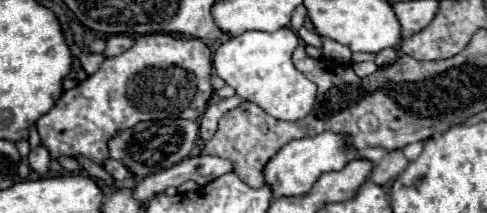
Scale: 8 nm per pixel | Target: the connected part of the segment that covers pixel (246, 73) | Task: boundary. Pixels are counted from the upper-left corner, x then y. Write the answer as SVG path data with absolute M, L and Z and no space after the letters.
M281 28L275 32L257 32L257 30L243 32L241 36L229 38L215 50L213 68L215 68L217 76L221 76L229 86L233 86L235 92L243 100L261 106L267 114L271 114L279 120L303 120L303 116L307 116L315 104L317 86L313 82L309 82L291 62L291 54L297 48L297 44L299 44L299 38L291 28Z

